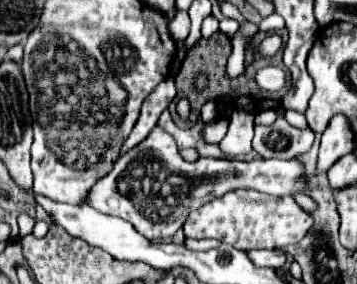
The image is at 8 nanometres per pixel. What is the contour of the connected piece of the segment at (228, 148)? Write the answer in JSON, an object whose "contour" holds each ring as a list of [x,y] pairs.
{"contour":[[[233,110],[231,112],[231,124],[229,132],[221,140],[219,148],[227,156],[237,156],[237,154],[249,154],[251,152],[251,138],[253,138],[253,116],[247,114],[245,110]]]}

